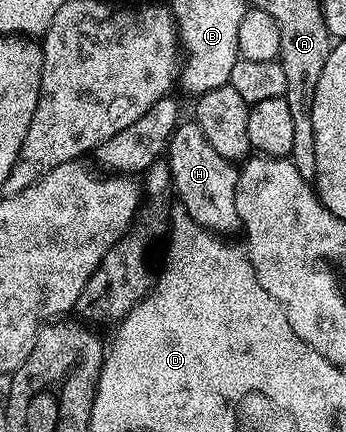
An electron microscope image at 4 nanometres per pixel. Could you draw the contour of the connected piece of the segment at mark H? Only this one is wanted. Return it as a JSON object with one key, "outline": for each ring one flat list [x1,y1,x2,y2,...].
{"outline":[[193,120,180,121,167,142,165,161,171,170,174,197,207,230,214,230,220,236,231,236,240,229,237,216,237,180,239,171,236,163,220,156,213,144,205,140,205,132]]}

